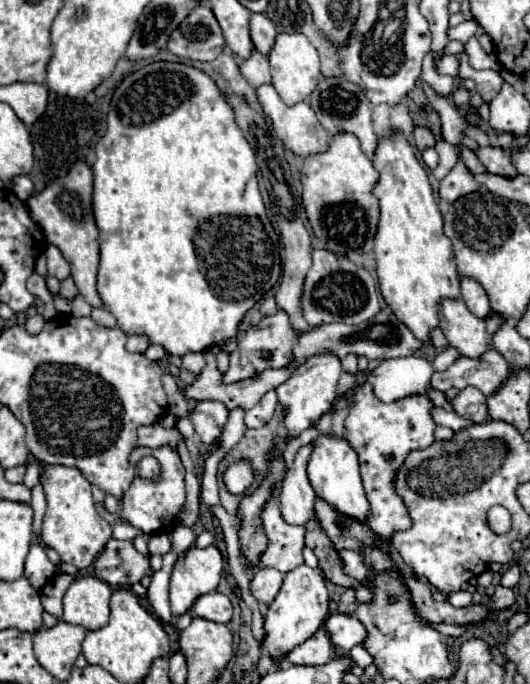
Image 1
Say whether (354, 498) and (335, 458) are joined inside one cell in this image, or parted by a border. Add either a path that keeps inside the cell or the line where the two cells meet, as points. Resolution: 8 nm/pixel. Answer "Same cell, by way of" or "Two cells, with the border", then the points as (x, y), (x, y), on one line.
Same cell, by way of (351, 475)

